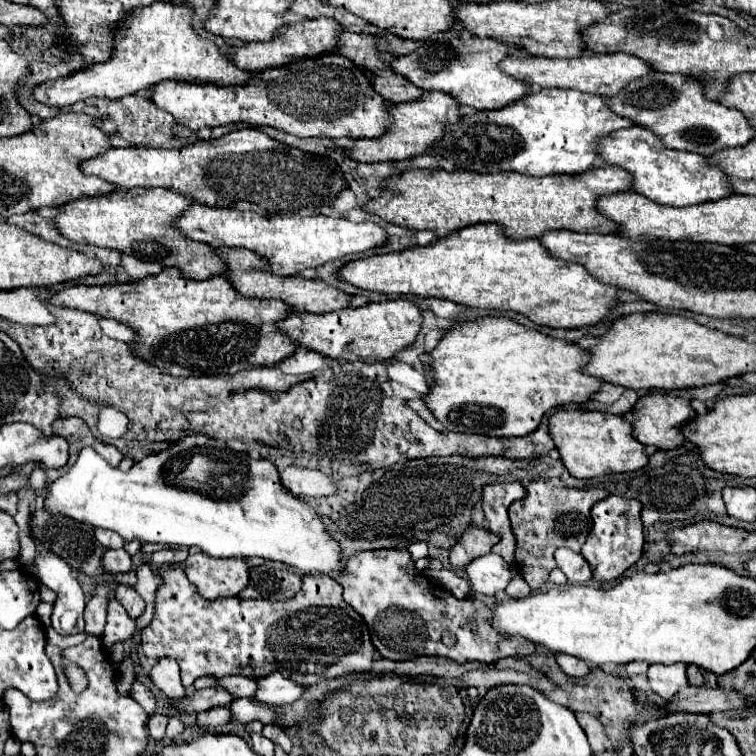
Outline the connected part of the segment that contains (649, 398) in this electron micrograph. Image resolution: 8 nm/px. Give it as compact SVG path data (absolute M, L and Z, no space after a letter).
M647 393L639 397L639 401L633 407L633 437L639 443L655 445L657 449L681 447L685 439L681 437L681 431L673 431L673 429L679 429L683 423L691 421L693 417L695 417L695 411L687 399L665 395L665 393Z

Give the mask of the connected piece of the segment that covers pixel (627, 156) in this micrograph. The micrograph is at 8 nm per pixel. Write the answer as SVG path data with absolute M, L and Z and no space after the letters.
M637 125L625 127L599 139L595 147L597 147L597 155L605 163L617 165L631 175L629 189L633 193L639 193L659 205L685 207L685 205L705 203L709 199L721 199L733 195L729 191L729 181L725 179L725 175L717 167L707 165L705 157L689 151L665 149L659 137L649 133L649 129L641 129Z

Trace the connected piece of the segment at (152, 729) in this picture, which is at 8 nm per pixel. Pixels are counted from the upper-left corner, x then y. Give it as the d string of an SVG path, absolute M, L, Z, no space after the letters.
M155 713L155 715L151 715L149 721L147 721L147 729L149 729L149 733L151 733L151 737L153 737L155 741L159 741L159 739L165 737L165 727L167 727L167 717L165 717L165 715Z

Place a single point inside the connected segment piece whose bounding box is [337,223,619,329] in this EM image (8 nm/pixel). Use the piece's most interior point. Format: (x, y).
(478, 267)

